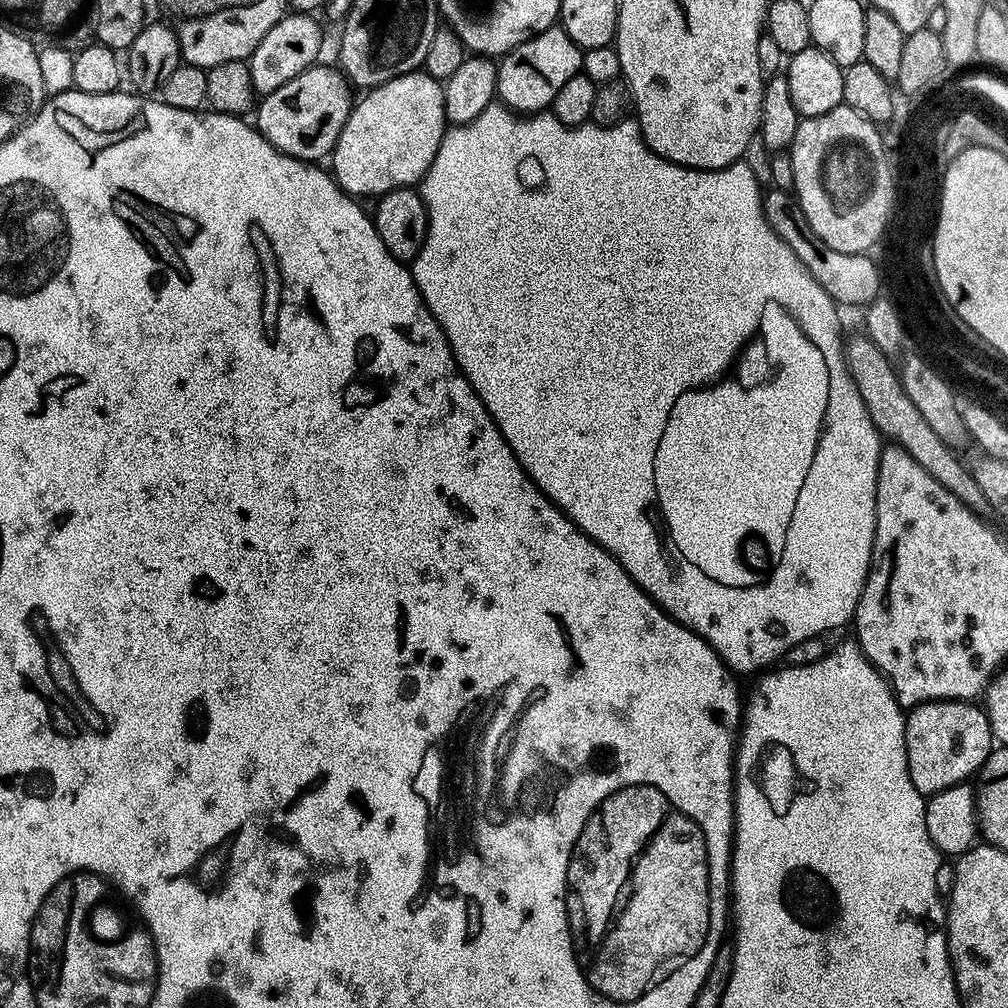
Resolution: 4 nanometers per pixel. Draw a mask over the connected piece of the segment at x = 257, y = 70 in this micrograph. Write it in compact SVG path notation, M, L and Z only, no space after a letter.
M286 14L273 26L270 34L258 42L247 61L252 90L257 97L269 96L278 90L278 86L286 86L290 78L302 74L321 59L320 47L324 44L324 36L320 33L320 24L316 18L312 14Z

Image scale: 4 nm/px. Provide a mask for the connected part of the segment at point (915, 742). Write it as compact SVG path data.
M931 700L918 704L904 718L906 762L910 782L929 797L955 784L971 781L994 749L988 713L966 700Z

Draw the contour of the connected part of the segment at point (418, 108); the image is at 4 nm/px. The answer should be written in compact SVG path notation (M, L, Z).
M417 70L380 84L377 88L367 89L361 96L364 97L361 100L359 97L353 103L352 113L346 118L346 126L342 126L342 134L330 153L330 172L336 183L353 198L379 198L395 188L419 185L428 172L428 167L434 162L446 131L444 90L441 81L423 70Z

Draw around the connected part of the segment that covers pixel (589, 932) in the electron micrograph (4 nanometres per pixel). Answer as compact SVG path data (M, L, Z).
M648 784L614 794L594 814L574 854L568 876L568 886L572 886L570 894L572 928L580 944L590 944L598 940L606 922L608 906L612 902L618 884L622 884L622 876L626 874L628 864L640 864L640 854L649 847L648 839L663 824L665 827L668 819L664 810L664 798Z

